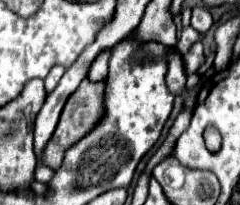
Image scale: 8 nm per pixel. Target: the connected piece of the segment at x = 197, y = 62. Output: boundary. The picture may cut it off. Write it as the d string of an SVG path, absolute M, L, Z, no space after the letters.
M196 42L193 44L190 50L184 54L182 58L186 72L188 72L188 74L196 72L196 70L206 62L202 42Z

